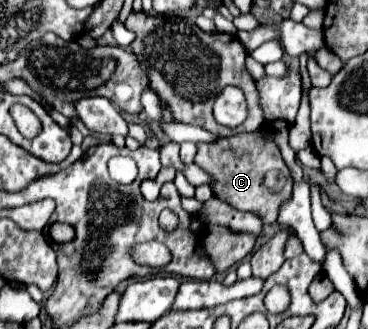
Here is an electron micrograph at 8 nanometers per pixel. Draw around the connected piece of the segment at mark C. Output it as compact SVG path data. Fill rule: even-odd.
M261 128L251 134L237 134L233 138L219 138L211 144L197 144L197 156L195 164L201 166L205 172L213 176L213 192L217 198L227 202L229 206L241 211L250 211L257 214L263 224L274 223L278 216L279 206L291 198L291 180L287 178L287 184L281 192L271 192L263 186L263 176L269 170L287 172L285 162L281 158L279 146L273 142L273 132L267 128Z

